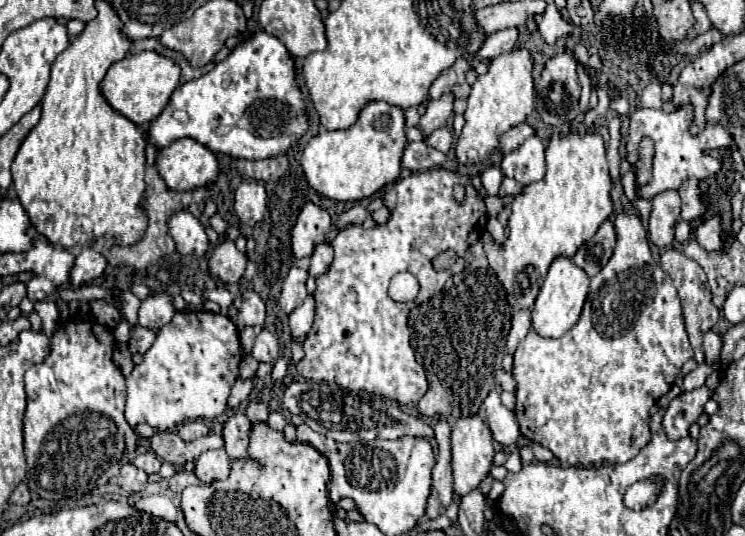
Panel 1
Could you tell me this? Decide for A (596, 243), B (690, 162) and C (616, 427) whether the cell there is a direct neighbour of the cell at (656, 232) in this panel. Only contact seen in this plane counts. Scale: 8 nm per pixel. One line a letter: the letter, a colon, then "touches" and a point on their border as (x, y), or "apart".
A: apart
B: touches (662, 190)
C: touches (649, 237)

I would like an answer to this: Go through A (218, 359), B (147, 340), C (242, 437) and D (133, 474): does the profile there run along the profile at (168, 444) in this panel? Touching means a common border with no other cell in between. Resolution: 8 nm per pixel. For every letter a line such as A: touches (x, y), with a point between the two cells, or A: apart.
A: touches (165, 430)
B: apart
C: touches (223, 439)
D: apart

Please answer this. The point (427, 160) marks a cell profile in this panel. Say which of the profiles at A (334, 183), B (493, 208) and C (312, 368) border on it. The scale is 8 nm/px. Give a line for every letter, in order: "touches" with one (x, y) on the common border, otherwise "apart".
A: touches (401, 157)
B: apart
C: touches (425, 170)

